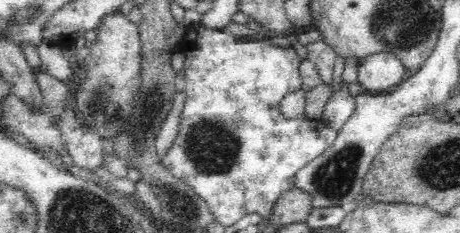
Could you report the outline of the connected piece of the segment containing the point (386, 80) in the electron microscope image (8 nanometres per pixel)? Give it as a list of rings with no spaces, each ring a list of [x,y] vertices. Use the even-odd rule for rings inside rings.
[[[388,51],[375,52],[359,61],[358,84],[370,94],[391,91],[406,73],[406,65]]]

